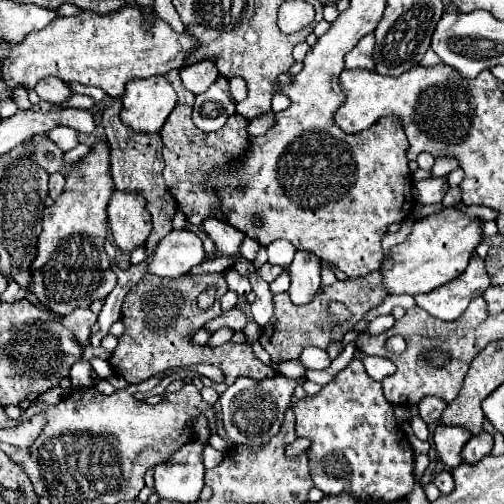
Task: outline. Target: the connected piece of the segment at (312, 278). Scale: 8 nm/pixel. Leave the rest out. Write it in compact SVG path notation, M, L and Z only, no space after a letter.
M296 252L292 264L288 266L292 284L290 284L290 300L292 304L308 304L312 302L314 294L320 288L320 270L322 270L322 262L316 254L310 252Z

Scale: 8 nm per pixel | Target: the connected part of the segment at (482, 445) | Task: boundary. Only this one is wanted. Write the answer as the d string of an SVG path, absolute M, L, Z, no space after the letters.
M480 432L478 436L472 436L468 444L462 450L462 462L476 464L480 458L488 456L492 452L492 434Z

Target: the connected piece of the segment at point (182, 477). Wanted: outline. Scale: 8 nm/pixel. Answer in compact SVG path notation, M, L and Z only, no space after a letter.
M192 440L180 446L166 462L154 466L154 488L160 498L194 502L204 488L202 442Z

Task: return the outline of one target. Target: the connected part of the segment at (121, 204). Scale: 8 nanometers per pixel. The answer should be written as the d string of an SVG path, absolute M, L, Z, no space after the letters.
M114 190L108 202L108 222L118 248L122 252L132 252L146 242L152 230L146 198L138 192Z

